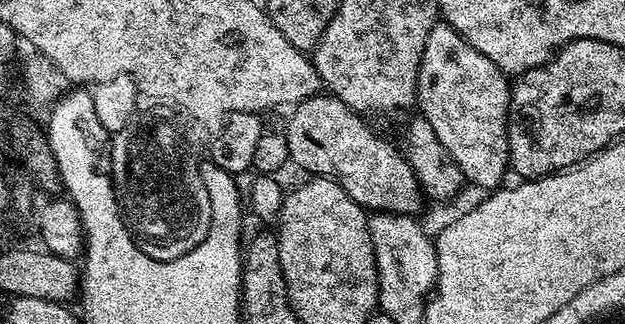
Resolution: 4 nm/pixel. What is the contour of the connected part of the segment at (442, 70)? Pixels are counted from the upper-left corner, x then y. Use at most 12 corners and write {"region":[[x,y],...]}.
{"region":[[451,24],[420,58],[416,108],[467,185],[510,168],[507,73]]}

